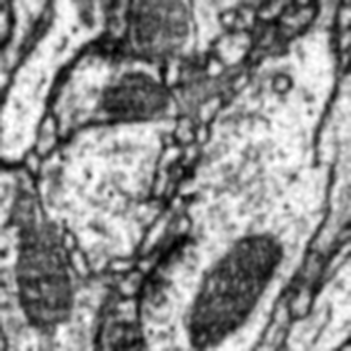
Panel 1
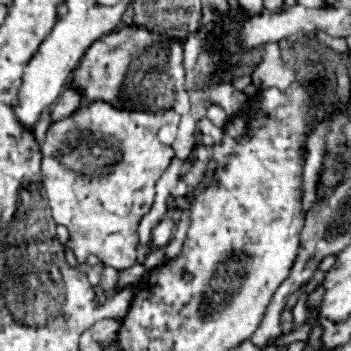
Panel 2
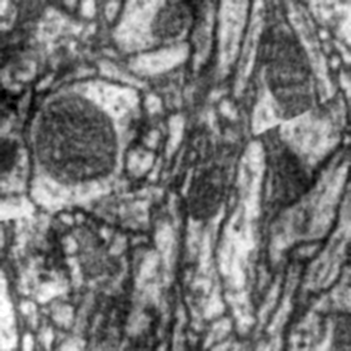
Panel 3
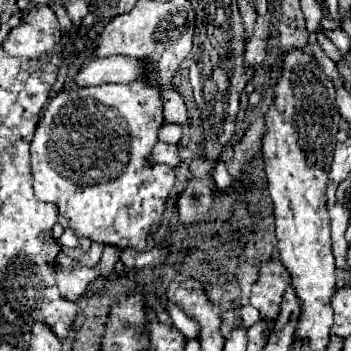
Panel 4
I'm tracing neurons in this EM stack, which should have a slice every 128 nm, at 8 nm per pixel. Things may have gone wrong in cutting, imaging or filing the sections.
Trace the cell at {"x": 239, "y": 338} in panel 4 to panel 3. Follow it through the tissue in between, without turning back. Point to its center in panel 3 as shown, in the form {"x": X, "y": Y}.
{"x": 241, "y": 246}

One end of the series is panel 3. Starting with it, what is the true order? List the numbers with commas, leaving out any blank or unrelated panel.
3, 4, 2, 1

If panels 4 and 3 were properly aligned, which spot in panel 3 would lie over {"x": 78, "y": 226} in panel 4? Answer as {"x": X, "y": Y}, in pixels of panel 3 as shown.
{"x": 91, "y": 221}

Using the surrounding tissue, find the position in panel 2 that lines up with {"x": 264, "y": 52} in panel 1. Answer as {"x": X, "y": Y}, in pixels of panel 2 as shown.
{"x": 274, "y": 50}

